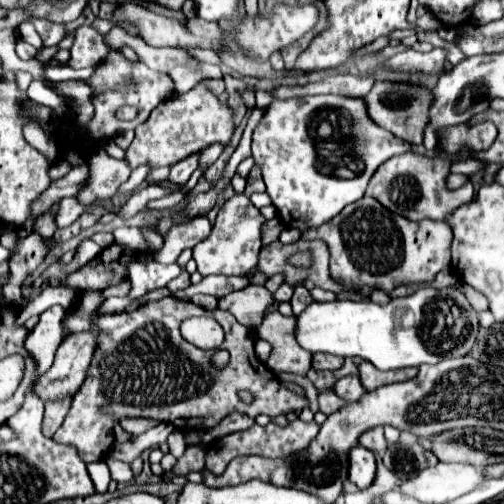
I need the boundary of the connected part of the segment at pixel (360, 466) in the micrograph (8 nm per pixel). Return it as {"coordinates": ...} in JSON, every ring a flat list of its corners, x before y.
{"coordinates":[[363,446,351,450,351,466,349,466,349,480,359,488,365,490,375,482,377,476,377,462,375,454]]}

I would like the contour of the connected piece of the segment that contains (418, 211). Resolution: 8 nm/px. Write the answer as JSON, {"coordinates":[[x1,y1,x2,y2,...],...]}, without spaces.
{"coordinates":[[407,152,401,156,393,156,385,164,379,166,375,176,369,182,367,194,377,198,387,210,401,214,413,222,431,218,431,220,447,220,447,216,459,208,461,204,467,204,473,200,473,184,467,180,457,190,447,190,445,178,449,174,449,160,443,158,427,158,417,152]]}

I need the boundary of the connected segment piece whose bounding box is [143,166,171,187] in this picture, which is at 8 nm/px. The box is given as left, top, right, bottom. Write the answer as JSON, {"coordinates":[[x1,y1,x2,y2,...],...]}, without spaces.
{"coordinates":[[165,166,158,169,154,169,150,172,149,176,145,180,144,187,157,184,161,181,167,180,171,166]]}

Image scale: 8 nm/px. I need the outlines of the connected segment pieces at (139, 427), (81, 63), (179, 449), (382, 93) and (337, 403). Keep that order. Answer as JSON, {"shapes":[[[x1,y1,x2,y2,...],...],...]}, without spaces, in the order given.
{"shapes":[[[123,418,119,420,121,428,127,430,129,434,143,434,145,430,149,430,151,426,157,426,157,420,149,420,149,418]],[[81,26,75,34,75,44,71,48,69,68,79,70,87,66,99,66,107,58,109,50,111,48,105,42,103,34,99,34,93,26]],[[171,432,169,438,167,438,167,446,169,446,169,452,171,452,175,458,181,458,181,456,185,454,185,448,187,448,181,432]],[[377,82,371,92,365,96,369,116,385,130,393,132,401,140,411,146,421,146,423,130,429,124,429,108,431,108,433,92,425,86,415,86,409,82]],[[327,388,325,392,319,392,317,402,319,402,319,412,323,412,323,414,327,414,327,416,347,406,347,402,345,402,343,398,339,398,339,396,333,392,333,388]]]}

